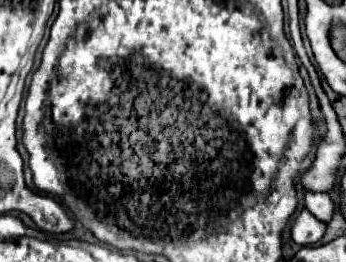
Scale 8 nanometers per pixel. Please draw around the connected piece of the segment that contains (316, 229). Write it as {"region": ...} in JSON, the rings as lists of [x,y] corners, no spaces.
{"region":[[[306,208],[300,212],[300,216],[292,224],[292,240],[300,246],[316,244],[324,236],[324,232],[326,232],[326,224],[316,216],[310,216]]]}

